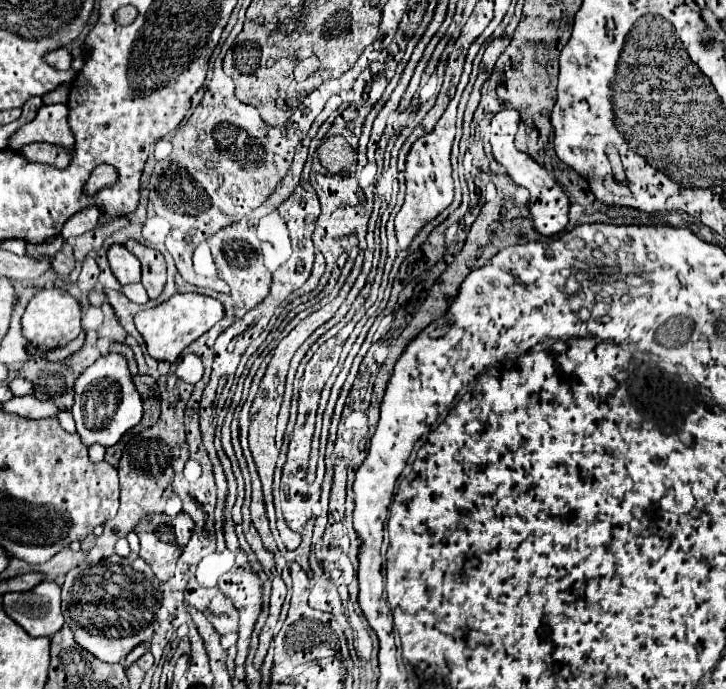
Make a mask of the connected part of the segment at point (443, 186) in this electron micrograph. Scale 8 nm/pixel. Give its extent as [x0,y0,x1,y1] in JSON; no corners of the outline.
[396,97,458,251]

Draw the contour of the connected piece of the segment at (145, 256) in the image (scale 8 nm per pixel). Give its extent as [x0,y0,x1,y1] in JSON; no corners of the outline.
[124,239,166,299]

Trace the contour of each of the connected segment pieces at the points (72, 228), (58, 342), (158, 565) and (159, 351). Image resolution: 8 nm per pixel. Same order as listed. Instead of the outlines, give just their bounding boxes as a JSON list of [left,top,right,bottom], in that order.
[[62,205,104,239],[22,289,82,349],[136,513,194,581],[134,293,224,363]]

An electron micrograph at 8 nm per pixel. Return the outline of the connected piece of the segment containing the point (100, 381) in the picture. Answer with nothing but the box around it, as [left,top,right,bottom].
[70,353,142,447]

